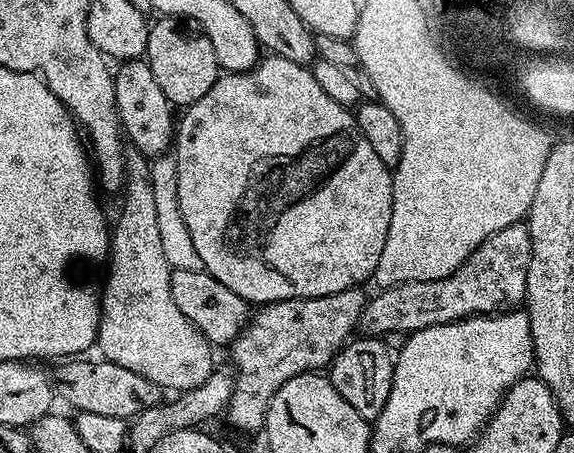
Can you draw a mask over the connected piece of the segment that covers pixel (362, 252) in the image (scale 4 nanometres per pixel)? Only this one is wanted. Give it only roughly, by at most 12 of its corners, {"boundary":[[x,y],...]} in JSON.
{"boundary":[[309,66],[176,123],[202,270],[251,305],[362,287],[394,177]]}

